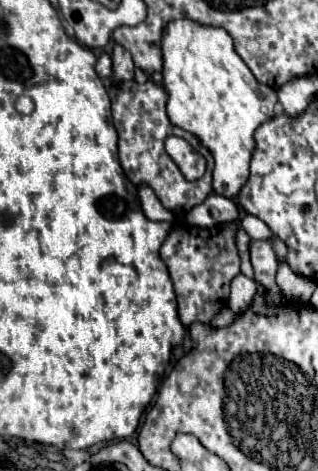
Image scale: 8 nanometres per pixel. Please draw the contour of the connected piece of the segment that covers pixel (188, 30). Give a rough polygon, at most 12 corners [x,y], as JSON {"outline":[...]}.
{"outline":[[193,19],[161,37],[167,115],[235,199],[275,117],[233,37]]}

